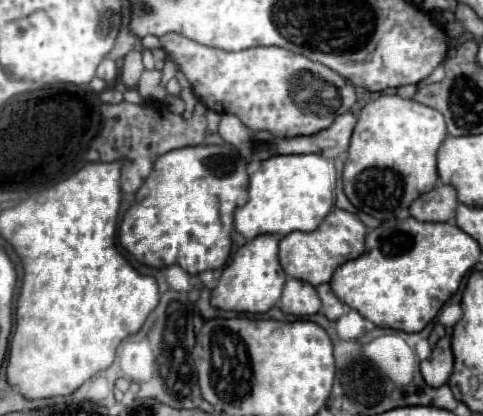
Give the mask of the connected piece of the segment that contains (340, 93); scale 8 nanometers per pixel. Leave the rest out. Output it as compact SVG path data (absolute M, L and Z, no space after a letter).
M165 34L159 40L165 58L173 60L177 70L187 76L205 108L219 114L235 114L245 126L255 130L271 130L279 136L311 136L331 126L337 116L349 112L357 102L355 88L343 76L291 50L257 46L225 52L199 46L179 34Z

